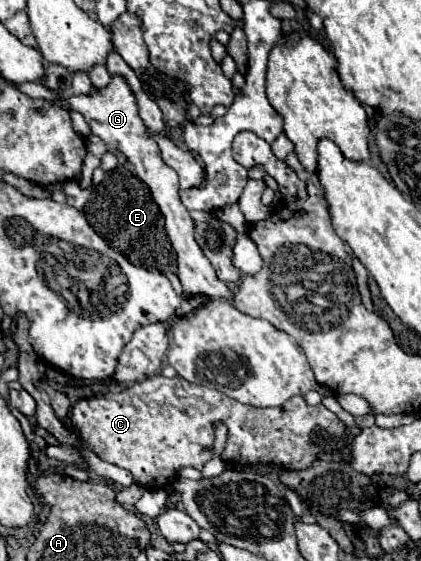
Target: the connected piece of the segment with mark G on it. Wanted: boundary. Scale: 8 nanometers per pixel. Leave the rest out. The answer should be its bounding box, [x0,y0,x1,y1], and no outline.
[50,76,234,298]

